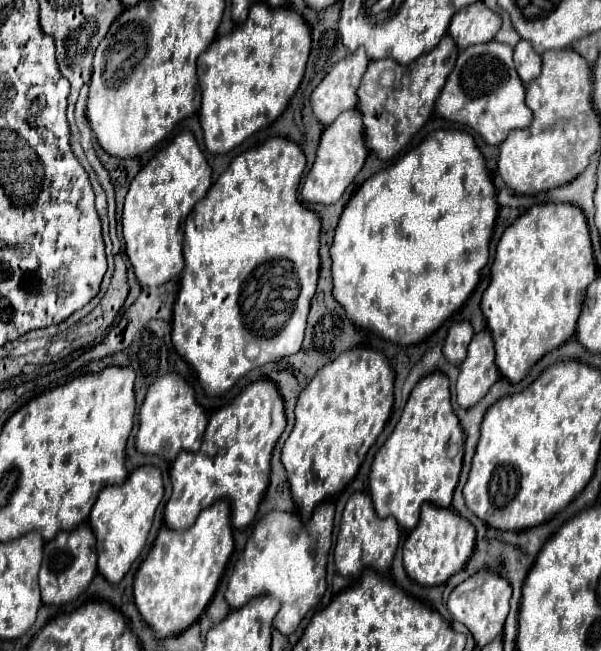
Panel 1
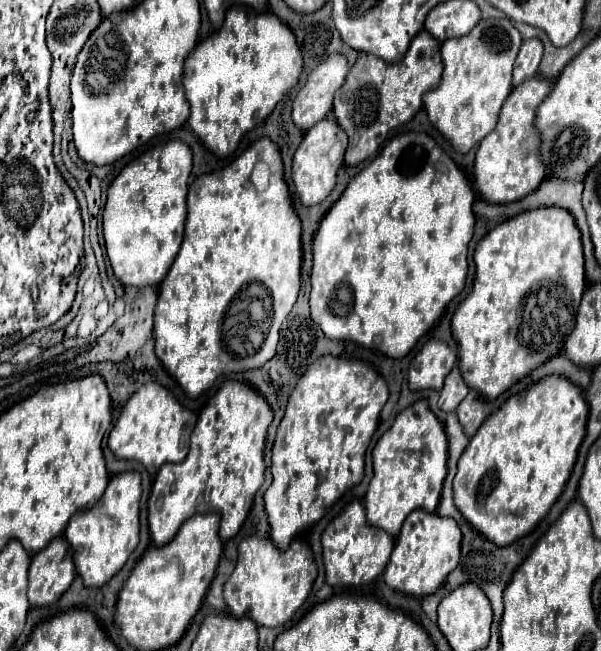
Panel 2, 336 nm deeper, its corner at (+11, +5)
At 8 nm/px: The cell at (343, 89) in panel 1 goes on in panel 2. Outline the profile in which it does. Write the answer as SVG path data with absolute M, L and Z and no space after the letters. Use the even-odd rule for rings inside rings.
M328 56L316 66L292 102L292 120L300 130L310 130L332 110L334 92L342 86L350 66L346 56Z

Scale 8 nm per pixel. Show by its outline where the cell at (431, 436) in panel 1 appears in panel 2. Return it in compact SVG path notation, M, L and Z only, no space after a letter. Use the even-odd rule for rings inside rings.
M420 400L396 416L392 428L388 432L384 432L384 436L378 440L372 456L374 456L374 476L368 484L368 492L364 498L366 520L370 526L382 528L390 536L398 536L404 518L412 510L422 508L422 510L434 512L440 502L442 482L444 482L444 474L446 474L446 460L448 460L448 438L446 438L444 426L432 414L432 410L428 408L428 402Z

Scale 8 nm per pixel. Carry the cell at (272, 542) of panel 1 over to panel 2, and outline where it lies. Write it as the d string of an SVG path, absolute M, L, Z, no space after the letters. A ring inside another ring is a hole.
M250 536L238 546L238 562L224 586L224 602L228 604L232 616L248 616L258 626L282 626L308 598L312 584L316 580L316 564L308 544L302 540L292 540L288 550L280 552L270 540Z

